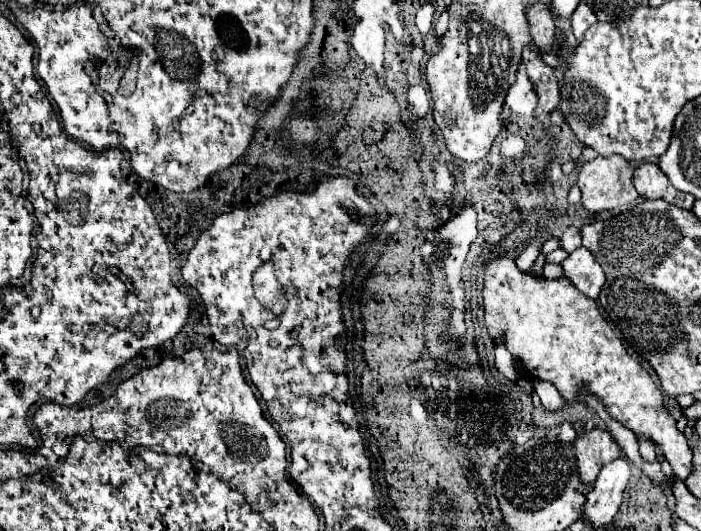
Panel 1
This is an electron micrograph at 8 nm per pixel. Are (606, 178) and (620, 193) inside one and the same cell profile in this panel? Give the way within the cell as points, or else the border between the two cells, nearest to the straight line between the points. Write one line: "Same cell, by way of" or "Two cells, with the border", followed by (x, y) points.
Same cell, by way of (612, 187)

